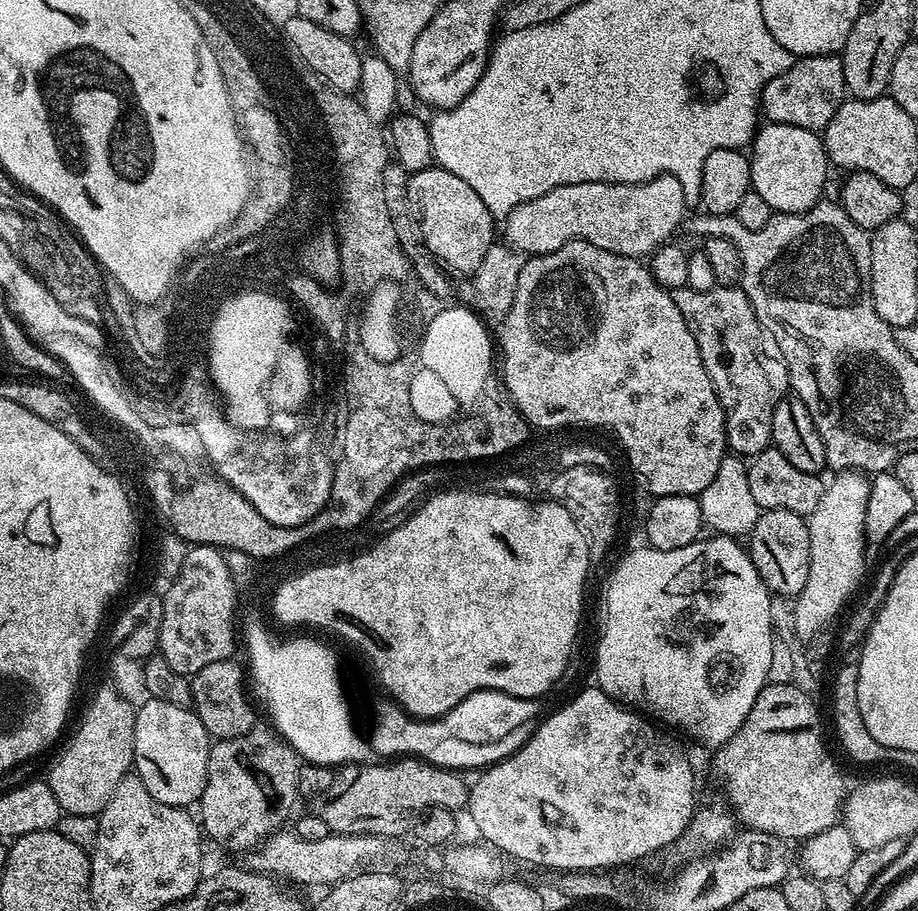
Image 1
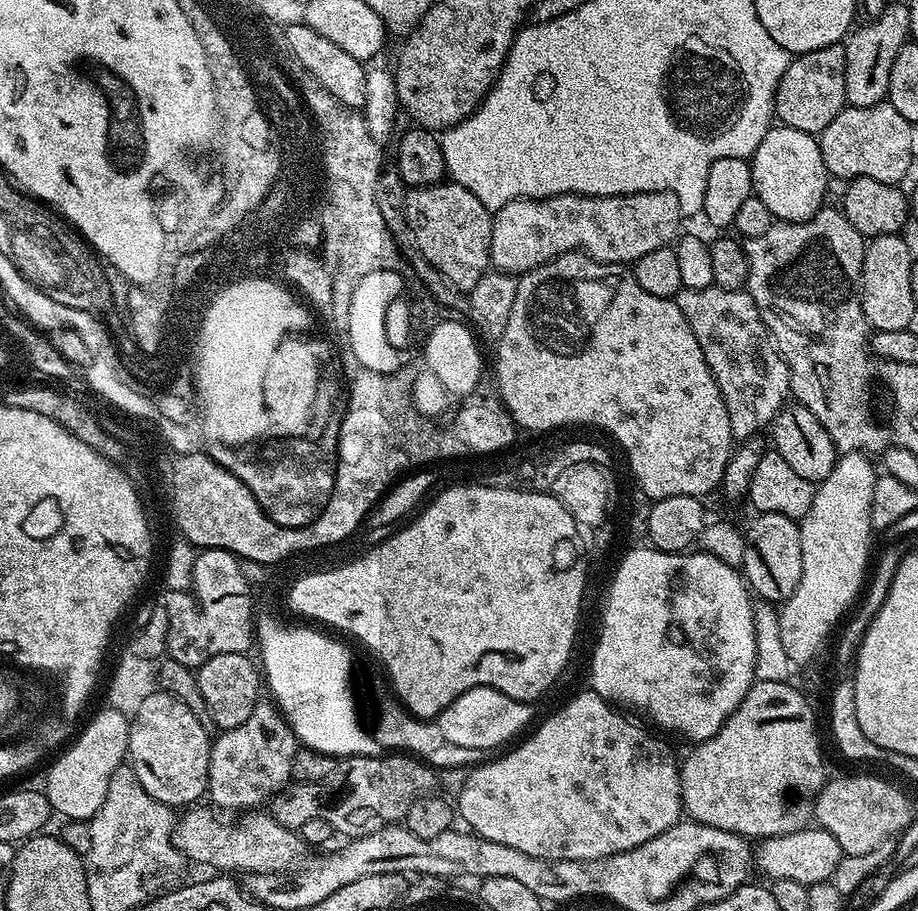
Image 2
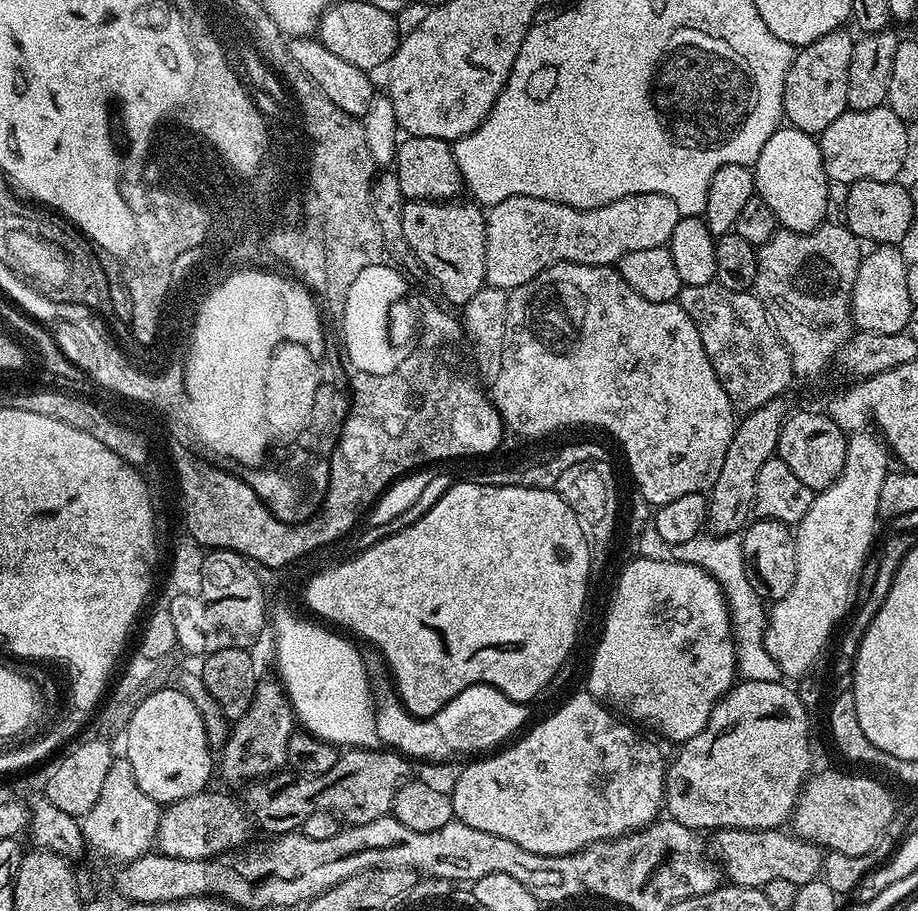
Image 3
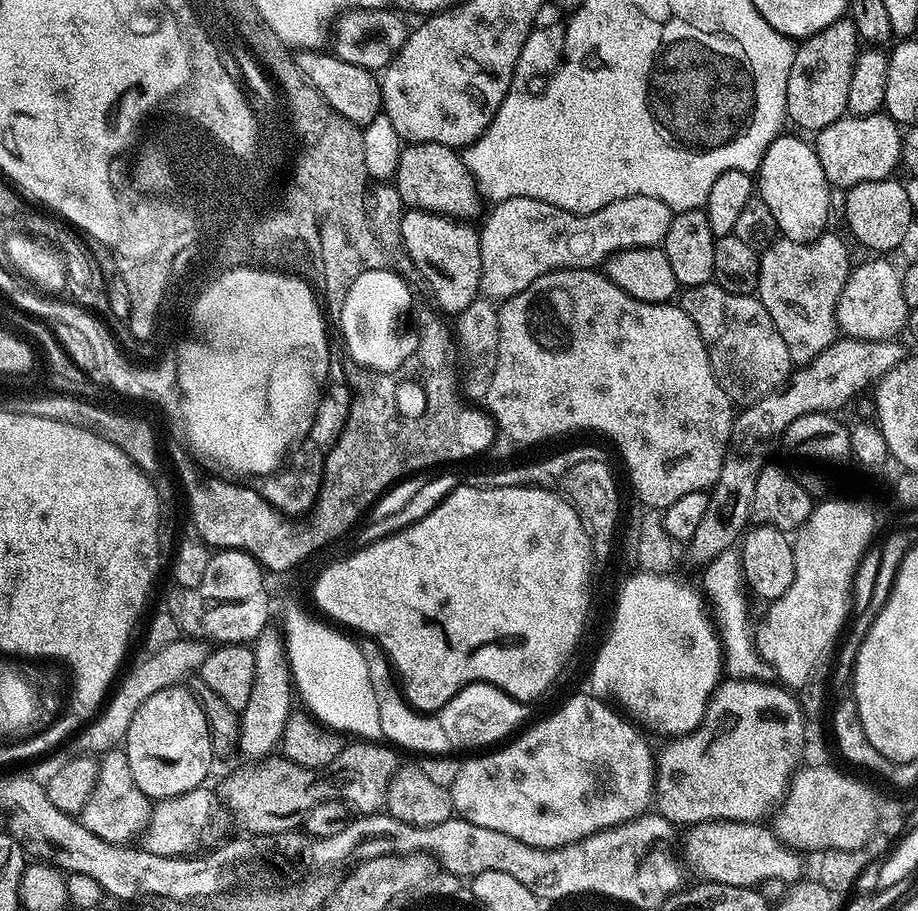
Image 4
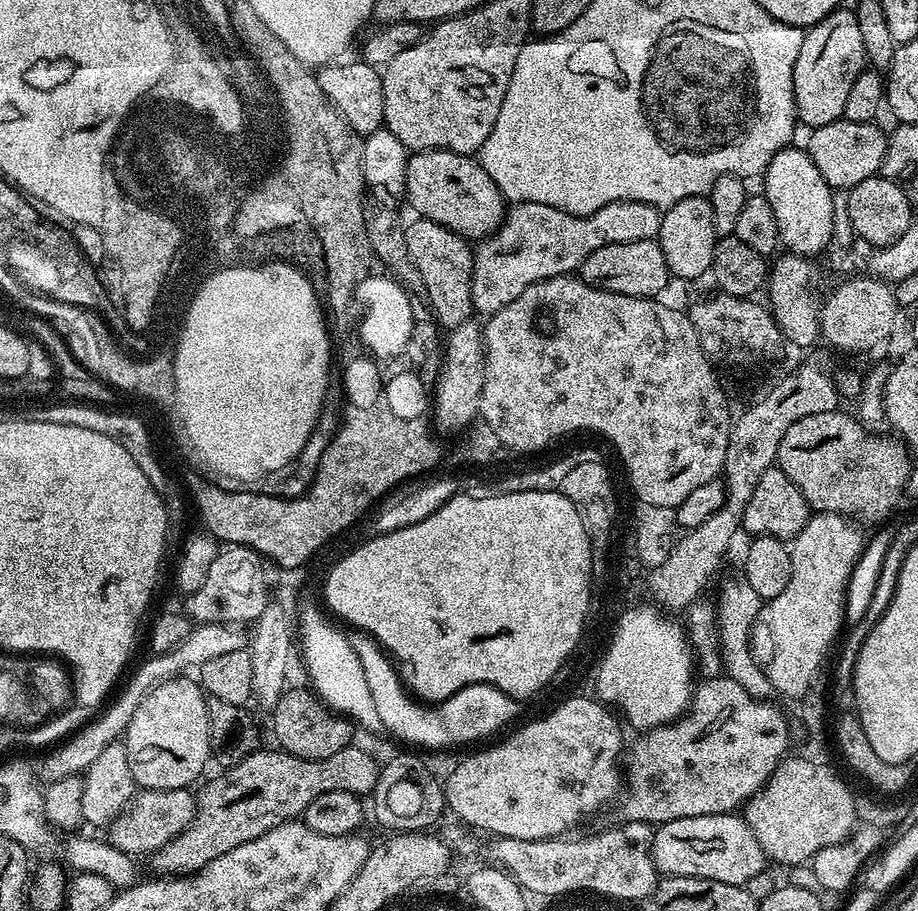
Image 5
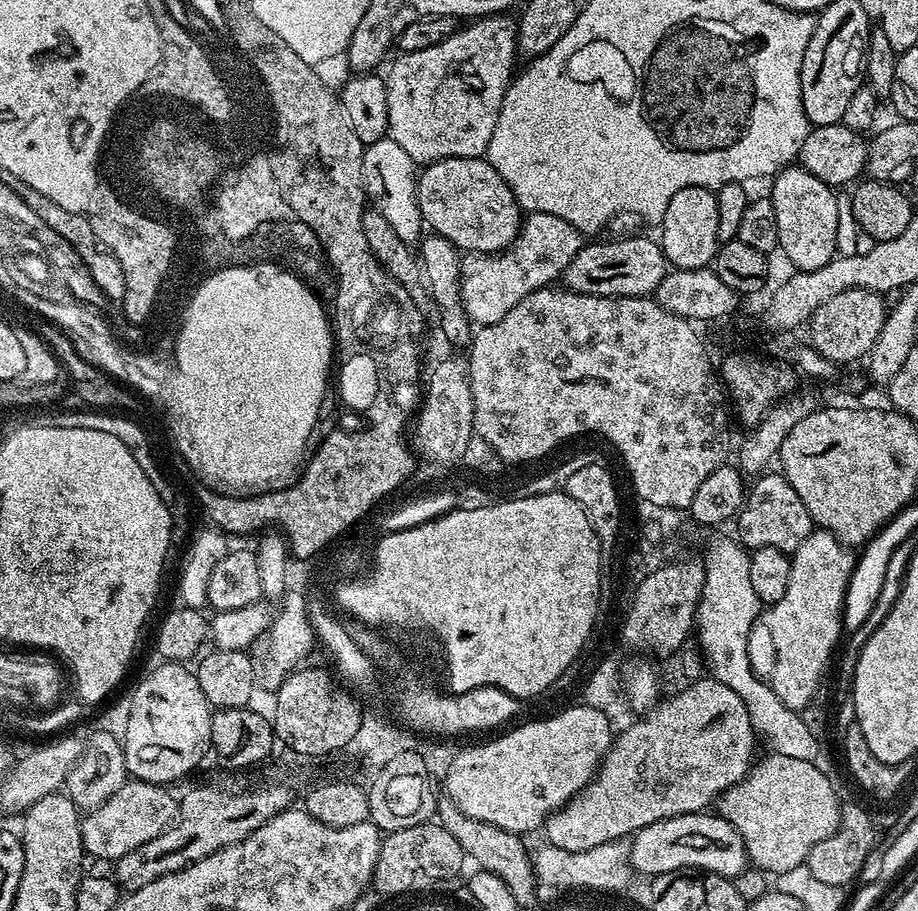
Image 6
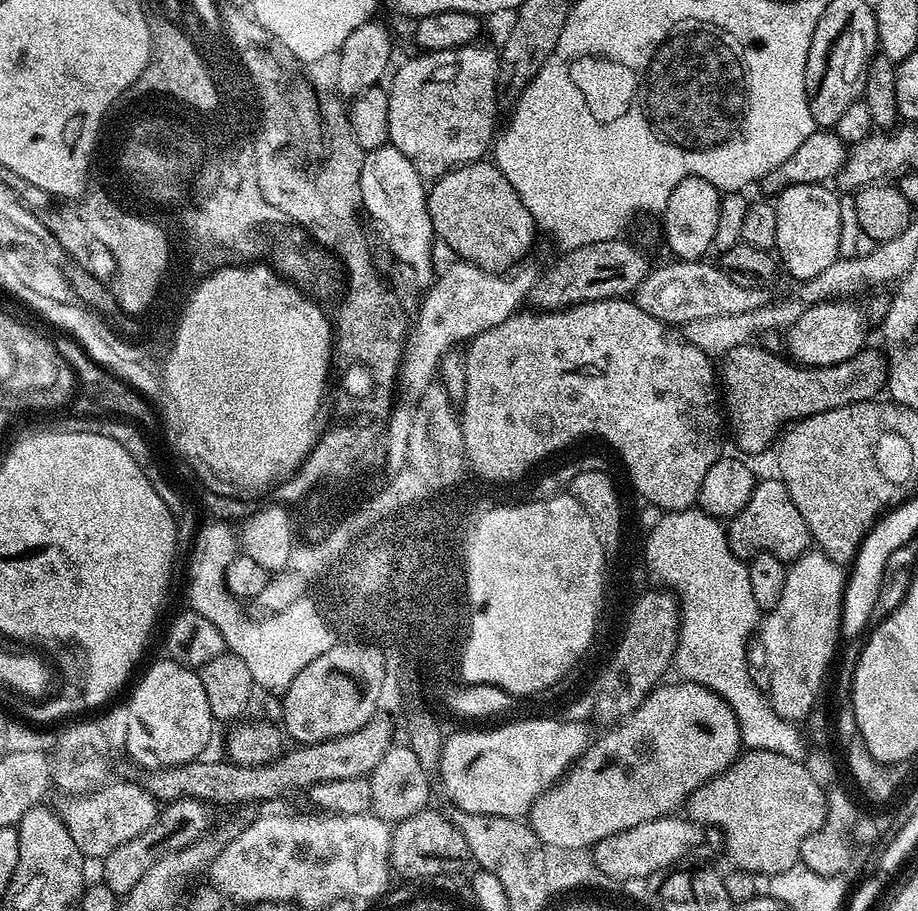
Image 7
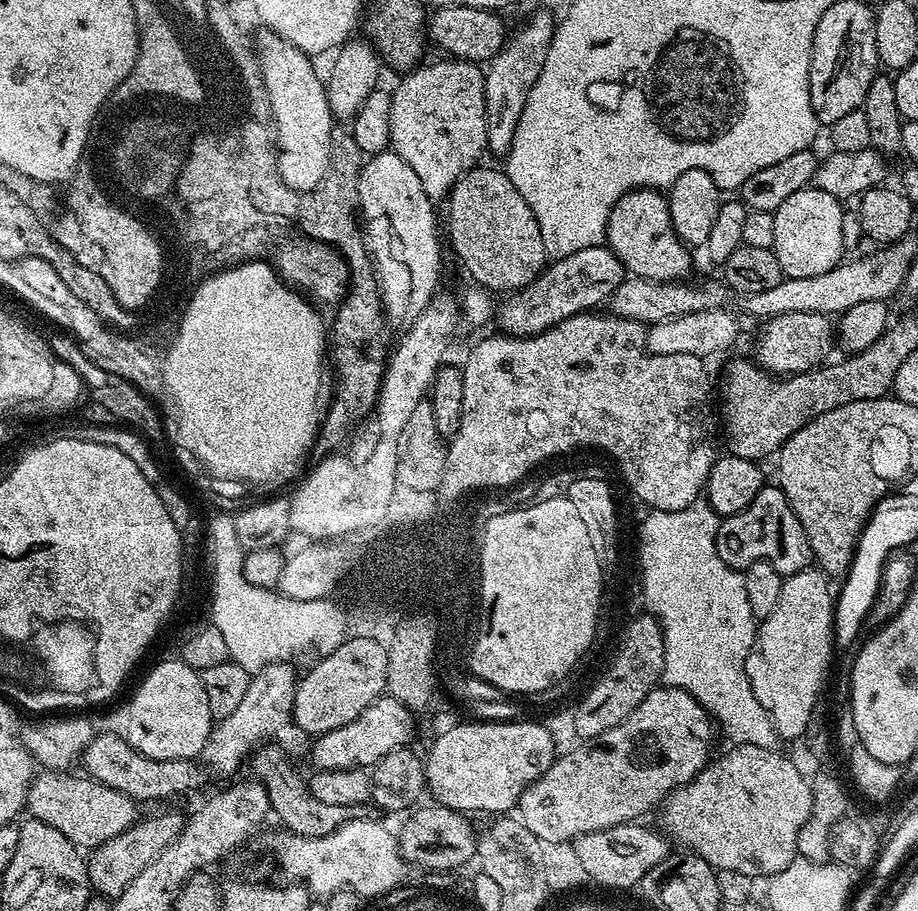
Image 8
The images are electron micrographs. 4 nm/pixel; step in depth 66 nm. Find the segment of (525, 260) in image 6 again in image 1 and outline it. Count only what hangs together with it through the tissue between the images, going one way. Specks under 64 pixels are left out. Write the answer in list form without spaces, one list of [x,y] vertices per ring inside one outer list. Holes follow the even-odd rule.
[[[659,176],[641,184],[578,182],[570,186],[558,186],[530,202],[518,205],[509,216],[503,217],[502,240],[509,248],[529,257],[550,254],[566,246],[571,240],[585,240],[614,254],[648,258],[660,245],[669,243],[675,237],[672,235],[683,222],[684,211],[684,187],[673,176]]]

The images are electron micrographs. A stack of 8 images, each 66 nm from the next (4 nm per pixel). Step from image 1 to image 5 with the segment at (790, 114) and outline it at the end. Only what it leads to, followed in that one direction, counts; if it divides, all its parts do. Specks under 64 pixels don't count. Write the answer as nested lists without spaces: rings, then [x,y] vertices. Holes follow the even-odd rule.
[[[841,6],[807,29],[804,33],[802,50],[798,50],[798,62],[794,62],[794,102],[799,123],[803,127],[805,124],[805,129],[811,130],[841,119],[846,110],[846,97],[850,95],[850,89],[854,87],[858,74],[865,71],[865,68],[862,30],[858,28],[858,18],[851,7]]]

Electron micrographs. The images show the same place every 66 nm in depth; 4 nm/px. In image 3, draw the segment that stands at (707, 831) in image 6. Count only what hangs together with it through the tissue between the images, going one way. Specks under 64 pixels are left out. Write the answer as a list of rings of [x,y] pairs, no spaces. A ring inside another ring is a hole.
[[[722,828],[715,833],[716,856],[723,875],[731,883],[763,888],[773,878],[786,878],[797,886],[820,876],[822,849],[795,834],[774,828]]]

